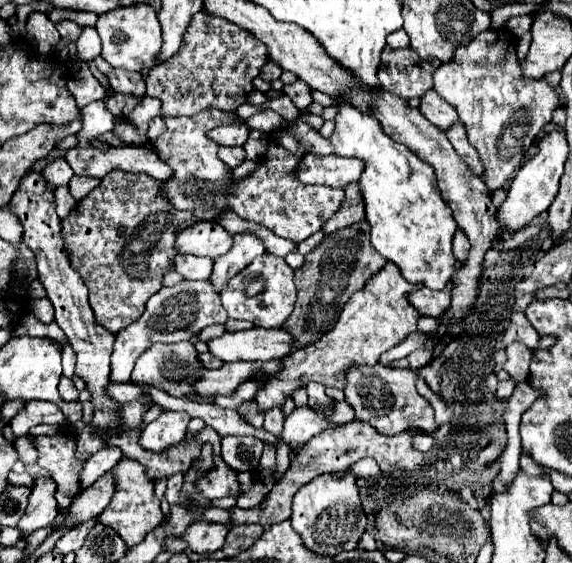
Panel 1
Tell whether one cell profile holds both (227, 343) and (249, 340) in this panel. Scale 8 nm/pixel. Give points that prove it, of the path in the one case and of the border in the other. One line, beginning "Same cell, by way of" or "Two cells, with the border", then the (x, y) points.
Same cell, by way of (238, 342)

